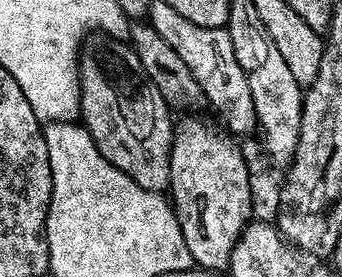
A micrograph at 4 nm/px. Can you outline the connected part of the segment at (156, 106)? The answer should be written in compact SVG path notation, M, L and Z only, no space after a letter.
M93 33L80 48L80 114L98 153L142 189L161 193L170 187L170 153L174 119L158 93L154 81L146 77L138 53L125 40Z

